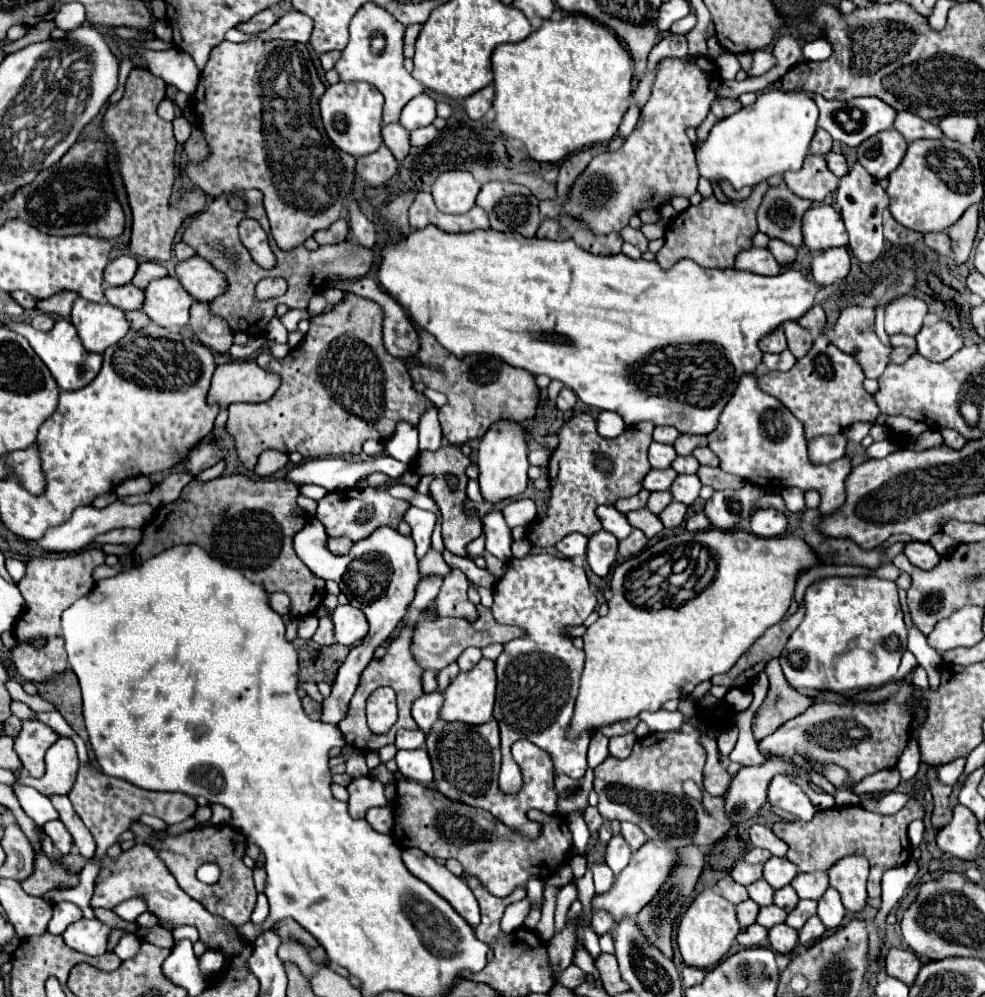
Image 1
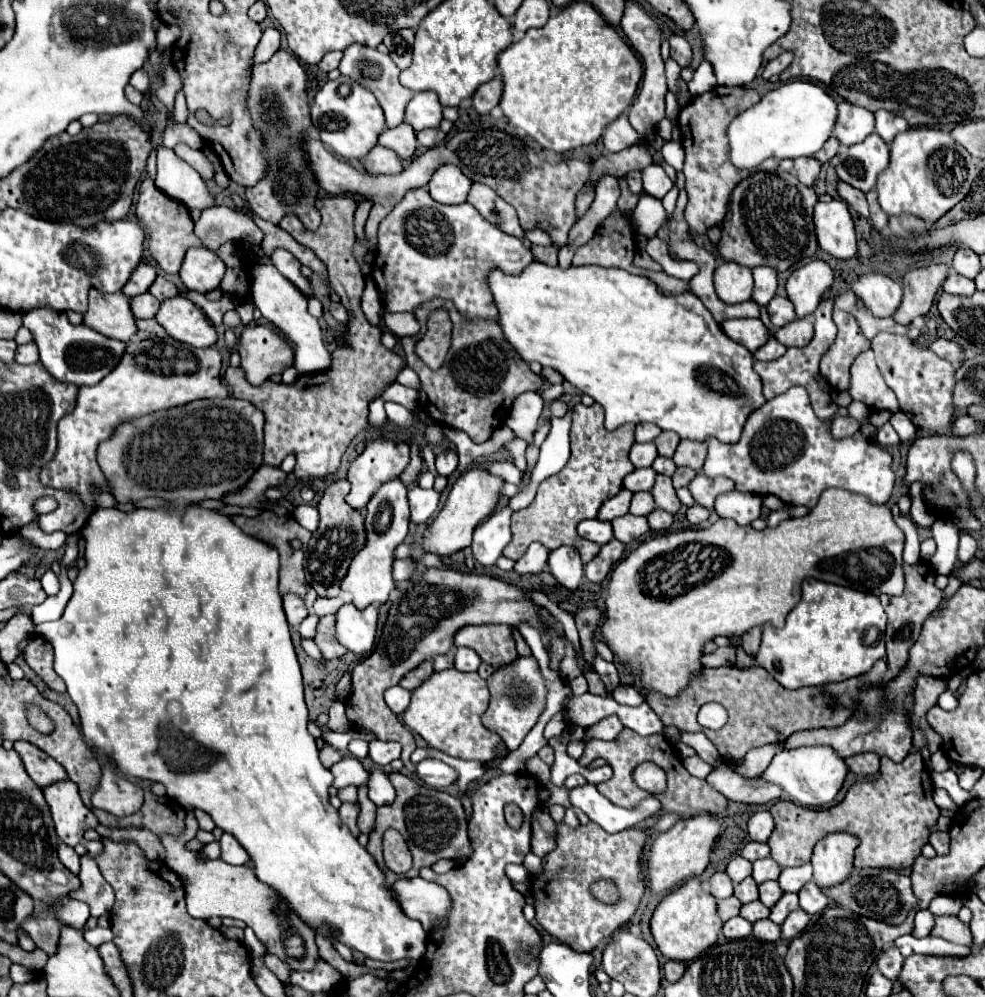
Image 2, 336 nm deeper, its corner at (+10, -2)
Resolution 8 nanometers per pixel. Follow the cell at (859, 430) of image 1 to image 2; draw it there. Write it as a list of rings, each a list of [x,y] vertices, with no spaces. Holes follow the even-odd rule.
[[[834,307],[832,319],[838,327],[838,335],[834,345],[820,361],[820,375],[834,391],[842,393],[850,387],[850,365],[860,353],[870,349],[870,341],[860,331],[860,325],[852,313]]]

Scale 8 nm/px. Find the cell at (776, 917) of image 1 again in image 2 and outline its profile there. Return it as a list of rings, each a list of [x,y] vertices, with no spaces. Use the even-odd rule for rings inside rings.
[[[752,901],[748,905],[742,905],[742,909],[740,909],[740,917],[744,917],[750,923],[756,923],[760,919],[768,919],[768,915],[770,915],[770,909],[760,901]]]

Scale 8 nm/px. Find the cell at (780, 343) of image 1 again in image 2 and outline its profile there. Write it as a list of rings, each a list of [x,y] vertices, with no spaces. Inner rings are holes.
[[[728,319],[722,323],[722,331],[736,343],[742,343],[750,353],[754,353],[772,337],[760,319]]]

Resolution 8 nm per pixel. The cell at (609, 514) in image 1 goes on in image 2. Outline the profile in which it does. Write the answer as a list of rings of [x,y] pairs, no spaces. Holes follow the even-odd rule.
[[[584,519],[578,525],[578,533],[584,539],[596,541],[598,545],[606,545],[614,535],[612,535],[612,525],[608,521],[600,521],[600,519]]]

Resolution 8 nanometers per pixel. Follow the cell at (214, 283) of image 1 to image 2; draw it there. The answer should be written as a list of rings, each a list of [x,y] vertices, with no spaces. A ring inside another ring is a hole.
[[[206,247],[188,249],[186,259],[180,267],[182,283],[198,293],[208,293],[220,287],[220,281],[226,273],[224,261]]]

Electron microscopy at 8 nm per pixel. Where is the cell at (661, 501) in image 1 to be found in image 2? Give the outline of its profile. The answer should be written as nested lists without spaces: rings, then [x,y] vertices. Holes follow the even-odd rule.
[[[650,491],[634,493],[632,505],[630,505],[632,515],[648,515],[652,509],[656,509],[656,503],[654,503],[654,497]]]

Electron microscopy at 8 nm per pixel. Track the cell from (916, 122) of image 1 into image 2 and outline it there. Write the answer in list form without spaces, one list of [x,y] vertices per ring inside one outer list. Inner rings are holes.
[[[876,111],[876,133],[886,141],[892,143],[892,139],[908,129],[908,123],[900,119],[898,115],[892,115],[890,111]]]

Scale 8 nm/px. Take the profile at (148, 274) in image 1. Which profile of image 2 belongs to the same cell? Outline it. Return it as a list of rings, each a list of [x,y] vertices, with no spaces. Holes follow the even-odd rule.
[[[158,277],[152,285],[150,285],[150,289],[148,289],[158,301],[162,301],[162,299],[168,299],[168,297],[174,297],[176,293],[178,293],[178,289],[176,289],[176,285],[174,283],[170,283],[170,281],[166,281],[164,277]]]

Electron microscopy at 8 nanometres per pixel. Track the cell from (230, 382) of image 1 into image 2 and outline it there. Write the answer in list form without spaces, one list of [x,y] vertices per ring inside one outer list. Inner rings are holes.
[[[246,325],[240,335],[240,367],[246,373],[248,383],[260,385],[266,377],[282,373],[292,365],[292,349],[288,343],[264,325]]]

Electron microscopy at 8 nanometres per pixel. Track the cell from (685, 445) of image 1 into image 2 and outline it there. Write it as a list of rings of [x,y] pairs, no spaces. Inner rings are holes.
[[[662,431],[656,437],[656,441],[654,441],[654,445],[658,447],[658,453],[662,457],[672,457],[674,451],[676,451],[676,447],[678,447],[678,443],[680,443],[680,437],[674,431]]]

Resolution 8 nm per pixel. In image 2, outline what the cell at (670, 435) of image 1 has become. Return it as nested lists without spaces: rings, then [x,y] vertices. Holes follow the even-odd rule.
[[[640,423],[636,427],[636,443],[648,443],[648,441],[654,441],[658,435],[660,435],[660,427],[658,425],[652,425],[652,423]]]

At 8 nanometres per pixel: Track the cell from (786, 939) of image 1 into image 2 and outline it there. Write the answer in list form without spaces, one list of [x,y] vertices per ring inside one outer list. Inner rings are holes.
[[[770,919],[756,921],[752,933],[756,939],[762,939],[762,941],[778,941],[780,939],[780,927],[776,923],[772,923]]]

